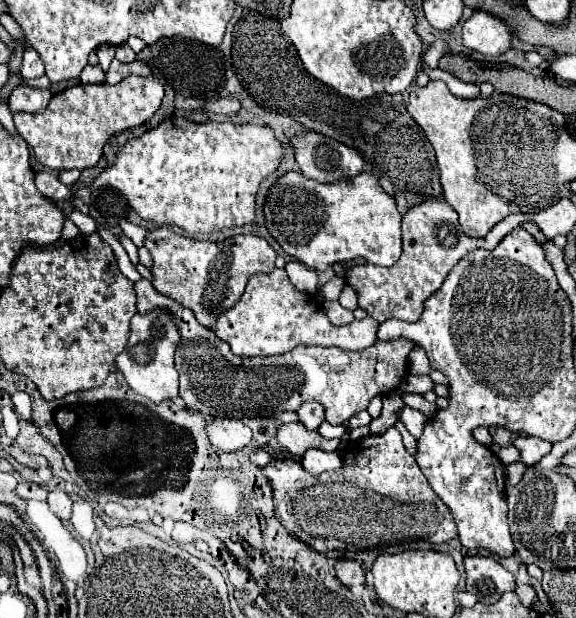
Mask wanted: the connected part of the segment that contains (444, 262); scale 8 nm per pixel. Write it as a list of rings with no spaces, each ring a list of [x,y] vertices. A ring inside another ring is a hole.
[[[428,198],[422,204],[406,210],[406,214],[402,216],[404,246],[402,246],[400,260],[392,268],[382,268],[374,264],[354,266],[346,274],[346,282],[354,286],[358,294],[358,306],[364,308],[374,320],[384,322],[388,318],[396,318],[406,322],[418,322],[424,300],[442,286],[446,274],[466,252],[476,248],[486,248],[486,250],[496,248],[496,244],[504,238],[506,232],[512,232],[528,218],[530,218],[528,214],[510,214],[506,220],[494,226],[494,230],[490,230],[488,236],[470,238],[462,232],[456,210],[444,198],[440,200]]]

